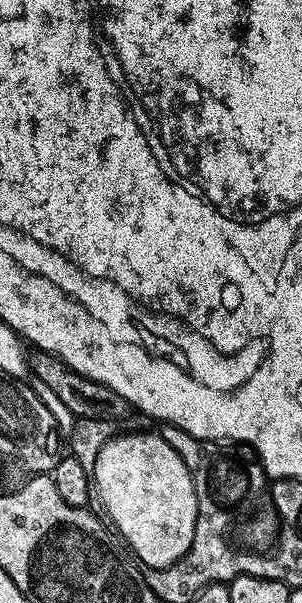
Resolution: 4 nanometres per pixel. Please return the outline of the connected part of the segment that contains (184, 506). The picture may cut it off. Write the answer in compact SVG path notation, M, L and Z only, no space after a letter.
M119 434L110 438L97 455L92 481L103 500L114 529L117 532L119 530L118 535L125 538L132 548L130 551L145 568L155 568L157 572L161 572L189 551L201 516L199 499L196 497L191 471L162 435Z

